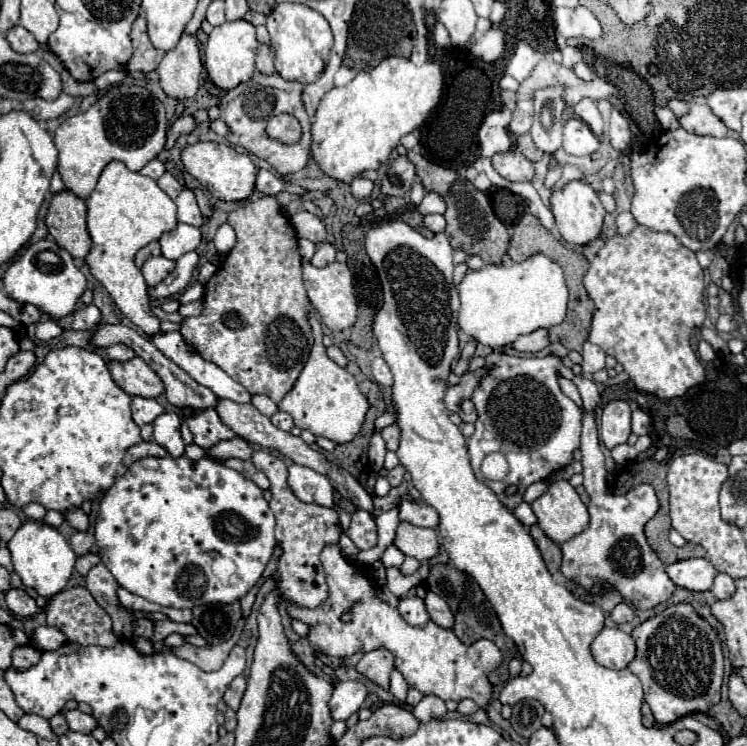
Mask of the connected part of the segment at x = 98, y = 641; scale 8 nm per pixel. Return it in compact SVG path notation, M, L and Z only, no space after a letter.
M73 587L57 593L55 597L49 599L45 613L47 613L47 625L63 631L71 643L99 645L99 647L113 647L117 643L117 637L111 629L111 617L107 615L105 609L101 609L95 603L95 599L85 587Z

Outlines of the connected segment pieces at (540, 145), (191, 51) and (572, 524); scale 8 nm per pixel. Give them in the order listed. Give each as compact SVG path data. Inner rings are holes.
M551 87L551 89L541 89L535 93L535 121L531 127L531 137L537 149L543 153L553 155L557 149L561 149L561 137L563 137L563 89L561 87Z
M183 37L171 51L167 51L157 67L157 73L159 85L169 97L195 97L203 73L195 37Z
M565 479L553 481L551 487L531 503L531 507L543 533L557 545L563 545L567 539L581 533L589 523L585 503Z

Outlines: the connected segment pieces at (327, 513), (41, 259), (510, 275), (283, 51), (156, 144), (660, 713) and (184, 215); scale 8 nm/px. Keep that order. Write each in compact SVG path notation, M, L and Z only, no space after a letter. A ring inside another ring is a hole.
M255 451L251 461L271 481L273 497L269 501L269 507L277 521L275 539L283 551L277 561L277 571L273 573L273 579L283 599L307 609L315 609L323 605L329 595L329 589L325 583L325 571L323 571L319 555L325 547L339 543L339 537L343 533L339 525L339 513L333 507L319 507L315 503L303 503L301 499L297 499L287 485L287 465L281 459L269 455L267 451Z
M43 239L39 243L29 245L7 269L3 277L3 287L7 295L19 303L31 303L39 307L39 311L47 313L53 319L61 319L75 311L77 301L87 289L85 275L75 267L73 257L61 249L53 239Z
M533 255L523 263L485 265L481 271L469 271L459 285L459 299L461 331L487 347L505 347L519 335L559 325L567 311L567 285L557 263L545 255Z
M277 3L267 15L267 31L271 35L271 49L275 53L277 73L283 79L299 81L303 85L319 79L333 47L331 27L327 19L323 19L323 15L303 3Z
M115 85L105 91L99 101L85 113L77 113L65 119L53 139L59 149L59 175L65 183L65 189L87 199L95 189L95 183L103 167L117 159L125 163L131 171L141 171L151 159L155 159L165 147L167 119L165 109L159 99L155 99L141 85Z
M691 603L665 607L633 629L637 657L627 665L643 683L645 701L659 725L669 725L691 713L707 713L721 701L723 651L715 629Z
M183 189L179 193L179 197L175 199L175 205L177 205L177 221L189 223L195 227L203 225L203 215L199 211L199 205L195 201L195 193L191 189Z

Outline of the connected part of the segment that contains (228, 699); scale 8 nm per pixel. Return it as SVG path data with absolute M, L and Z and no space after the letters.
M243 675L235 677L235 679L229 683L229 687L227 687L225 695L223 695L223 701L227 703L227 707L231 707L231 709L237 709L237 707L241 705L241 699L243 699L245 687L247 687L247 679L245 679Z

